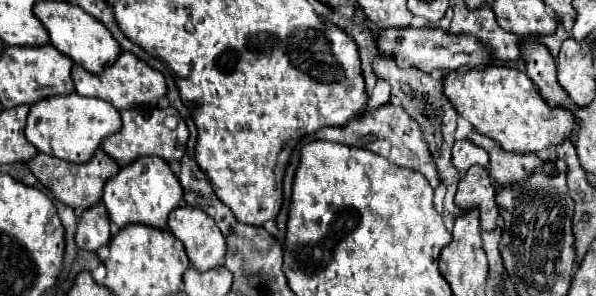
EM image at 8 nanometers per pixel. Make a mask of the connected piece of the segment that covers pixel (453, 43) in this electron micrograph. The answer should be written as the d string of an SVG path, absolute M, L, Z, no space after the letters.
M408 26L408 28L386 28L376 34L380 56L392 58L400 68L418 68L418 70L458 70L458 68L478 68L488 66L494 58L476 42L476 38L468 38L468 34L450 34L448 30L440 30L434 26Z

